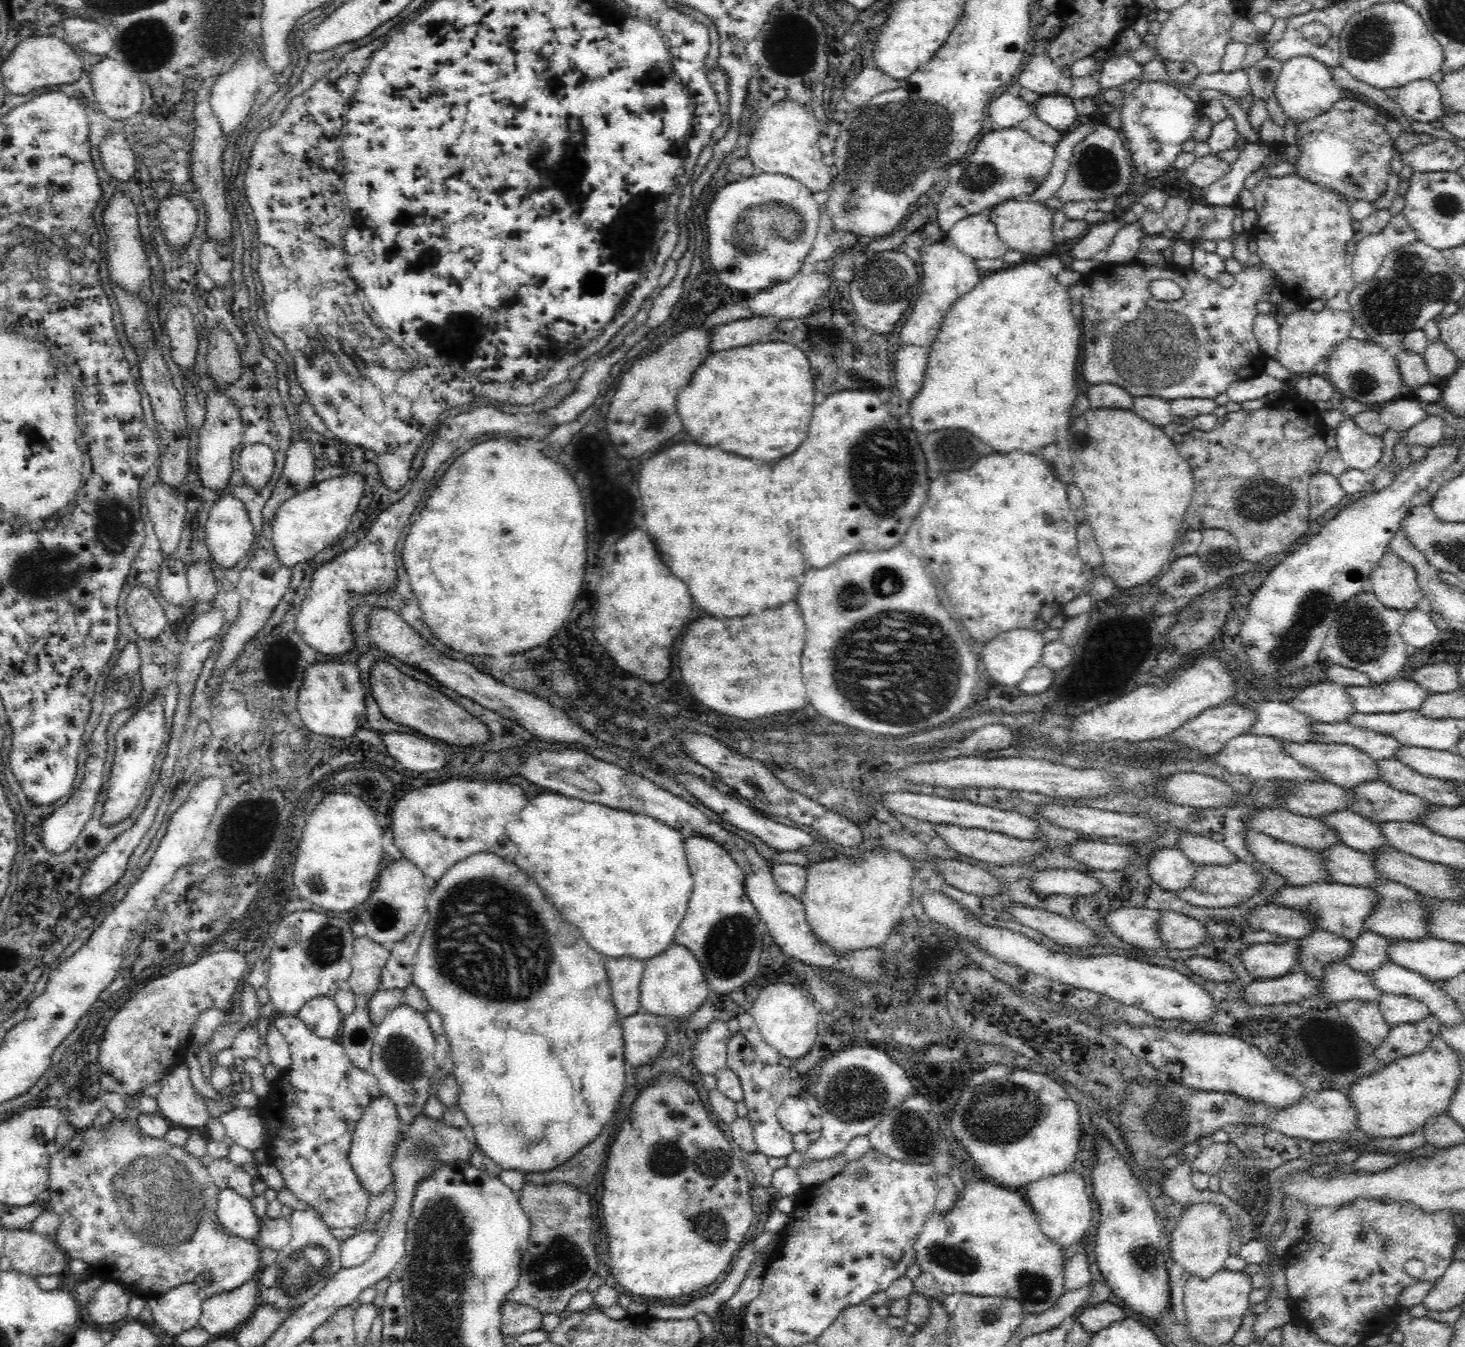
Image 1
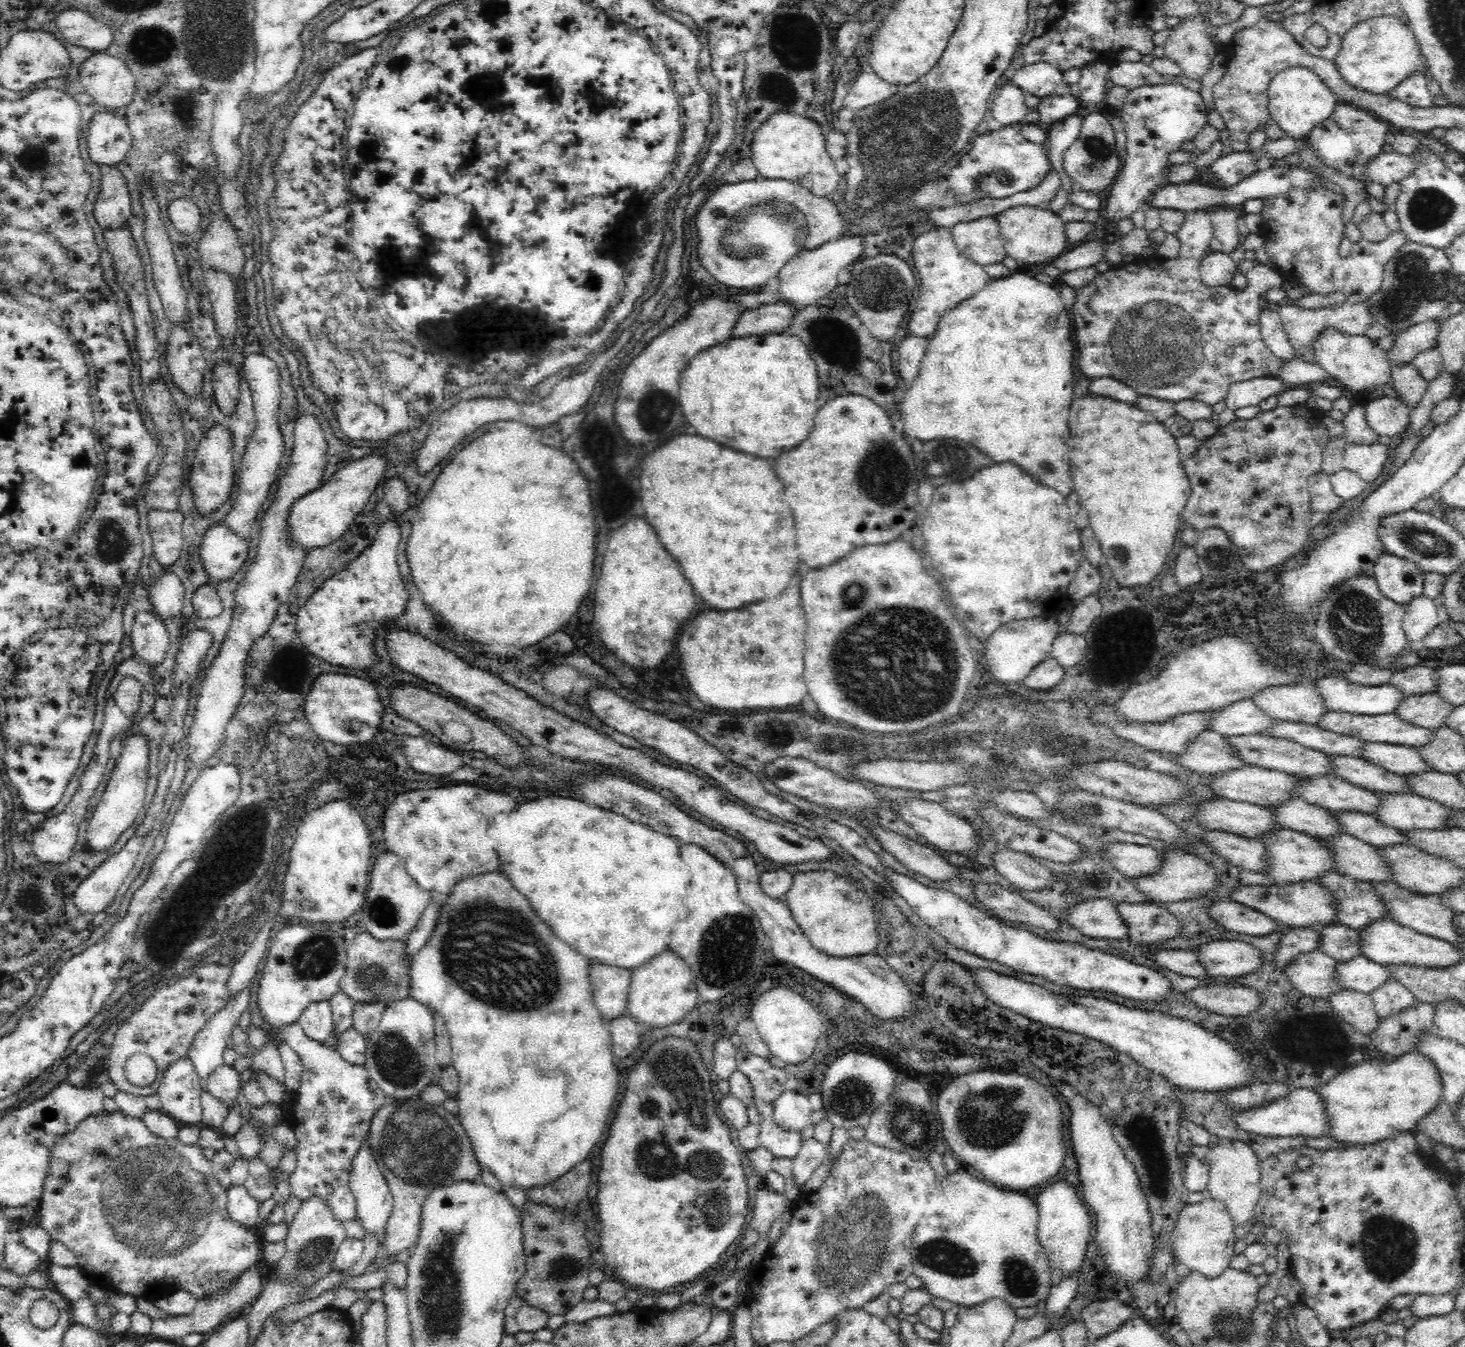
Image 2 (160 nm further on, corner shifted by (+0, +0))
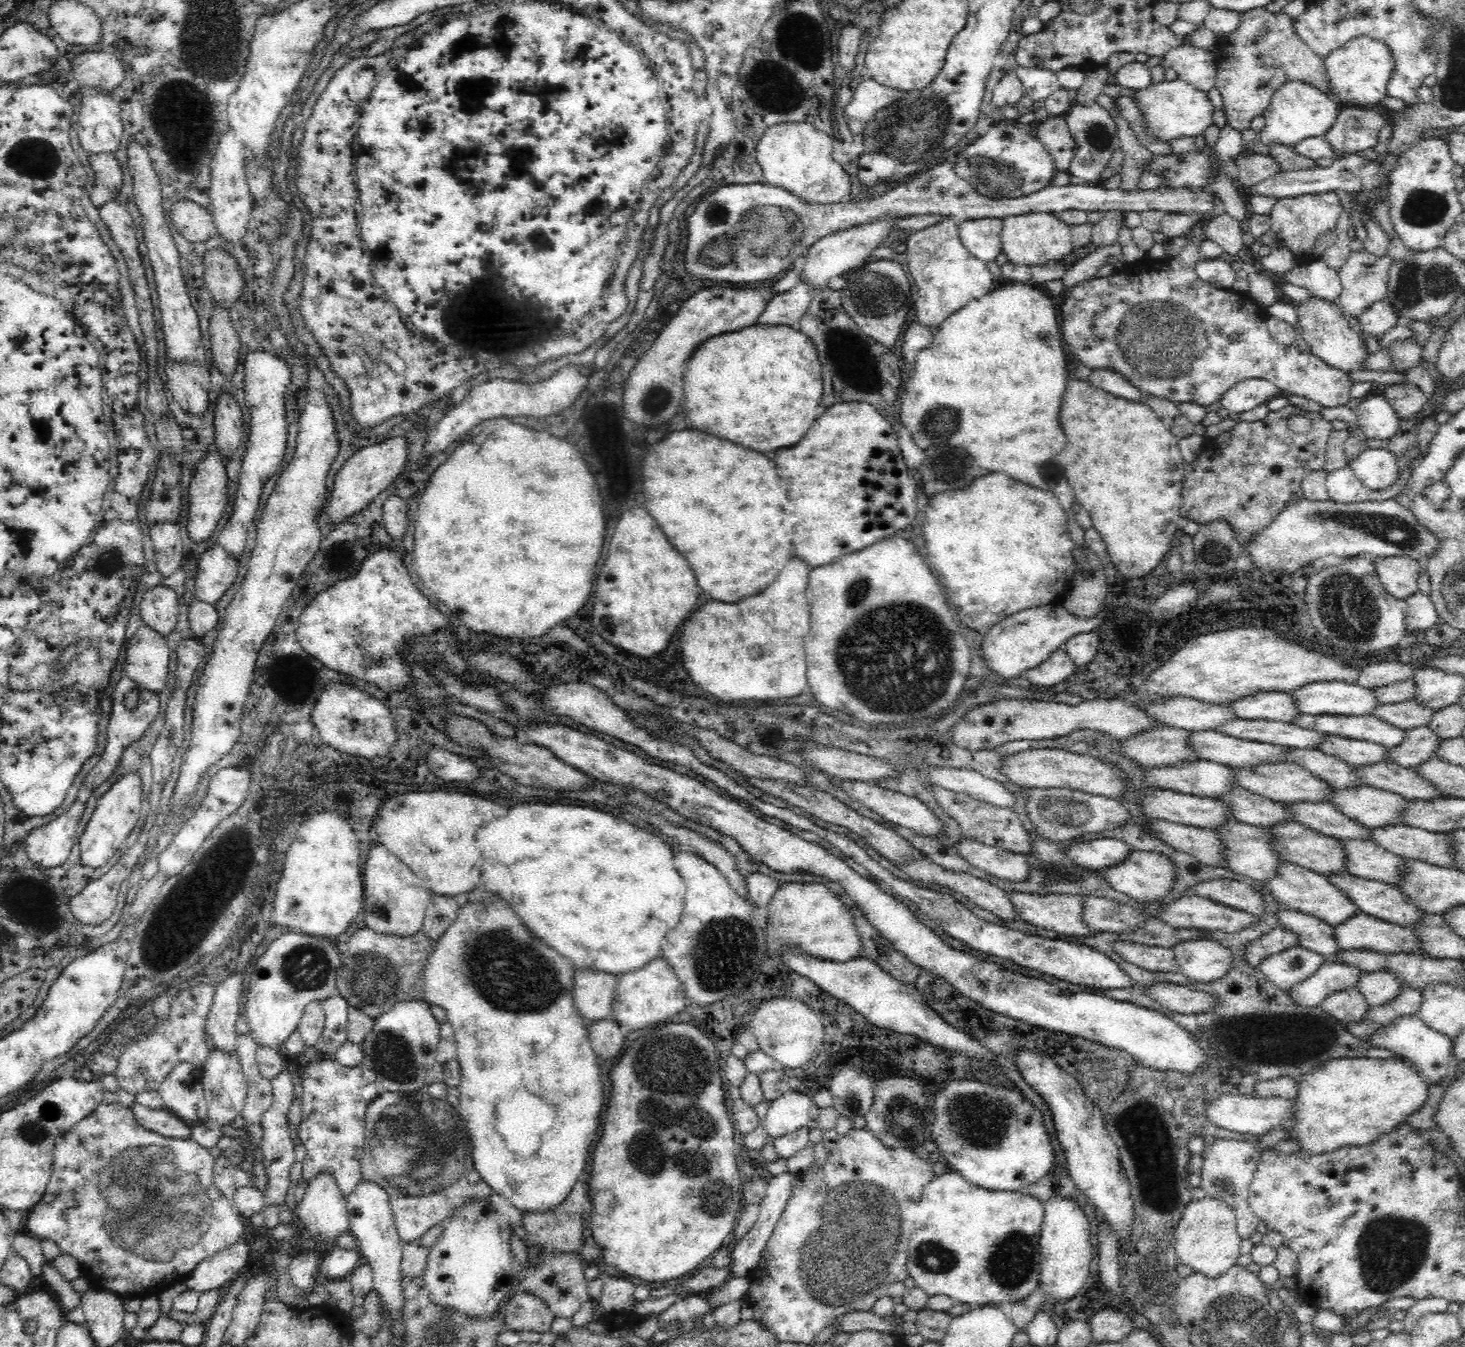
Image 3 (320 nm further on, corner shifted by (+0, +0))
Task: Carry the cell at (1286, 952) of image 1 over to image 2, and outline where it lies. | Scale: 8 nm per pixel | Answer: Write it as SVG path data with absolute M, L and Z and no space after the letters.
M1234 939L1208 942L1197 947L1194 953L1204 967L1205 980L1208 982L1219 976L1232 979L1250 974L1260 967L1264 958L1256 947Z

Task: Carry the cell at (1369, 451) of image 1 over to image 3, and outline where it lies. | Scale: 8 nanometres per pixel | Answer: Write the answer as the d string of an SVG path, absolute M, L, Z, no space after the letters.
M1382 448L1365 449L1348 466L1364 486L1372 490L1386 490L1398 480L1400 474L1397 456Z

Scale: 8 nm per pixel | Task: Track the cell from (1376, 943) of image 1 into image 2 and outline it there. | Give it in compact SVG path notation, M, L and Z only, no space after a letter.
M1342 924L1318 926L1318 951L1328 954L1334 961L1348 962L1361 954L1358 931Z

